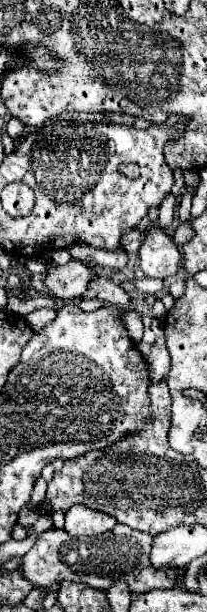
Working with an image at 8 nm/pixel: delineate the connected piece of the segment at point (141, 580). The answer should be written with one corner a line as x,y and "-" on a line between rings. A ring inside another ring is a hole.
117,525
113,531
105,535
95,535
85,539
85,543
77,543
65,529
51,527
41,533
35,541
33,549
23,557
23,575
35,583
37,587
51,587
55,581
79,581
95,589
107,591
113,583
125,581
133,593
149,593
153,589
171,589
175,587
177,569
157,571
149,567
149,547
153,547
153,535
131,529
127,525
-
125,559
125,563
121,563

